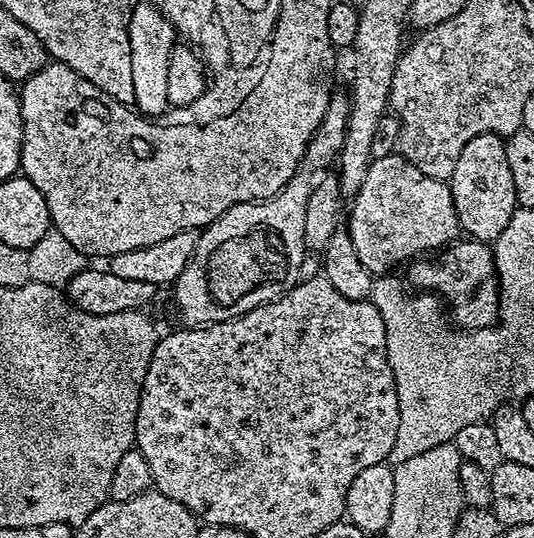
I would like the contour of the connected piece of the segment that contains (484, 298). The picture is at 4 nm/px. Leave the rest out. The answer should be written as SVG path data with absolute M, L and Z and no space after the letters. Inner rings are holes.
M457 239L439 248L432 255L421 255L409 266L408 284L414 290L424 291L454 301L452 320L466 331L488 329L497 324L501 312L501 295L495 272L495 253L486 242ZM474 297L477 301L469 301ZM457 320L457 321L456 321Z

